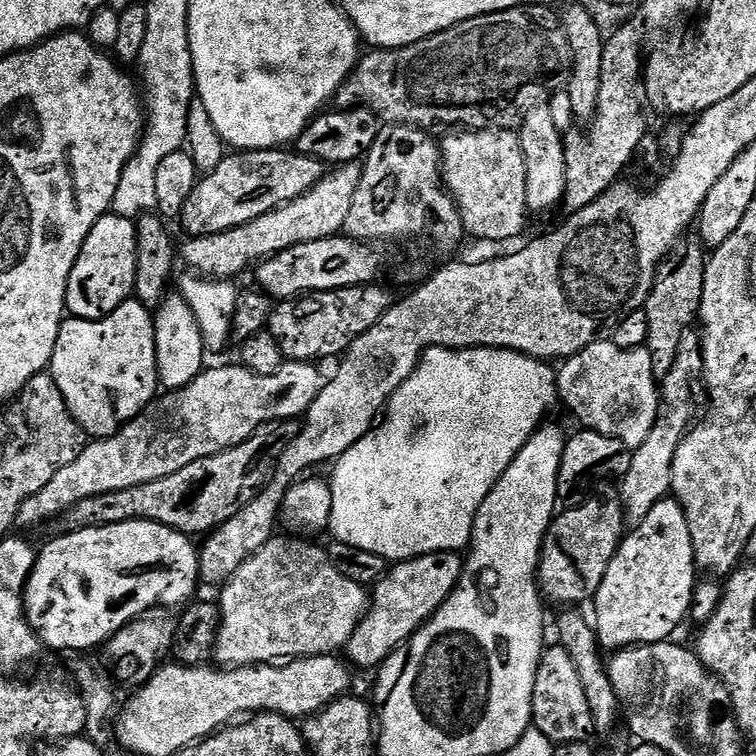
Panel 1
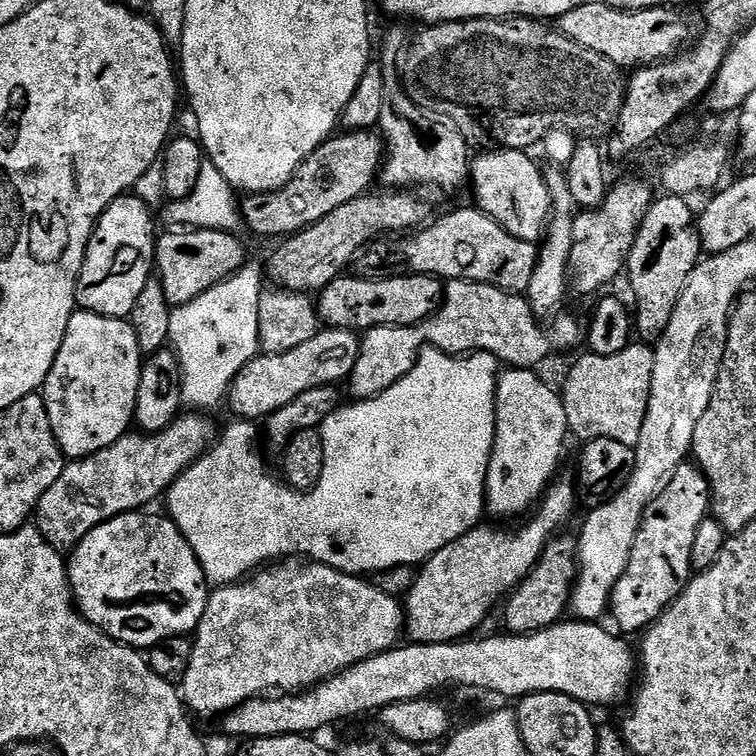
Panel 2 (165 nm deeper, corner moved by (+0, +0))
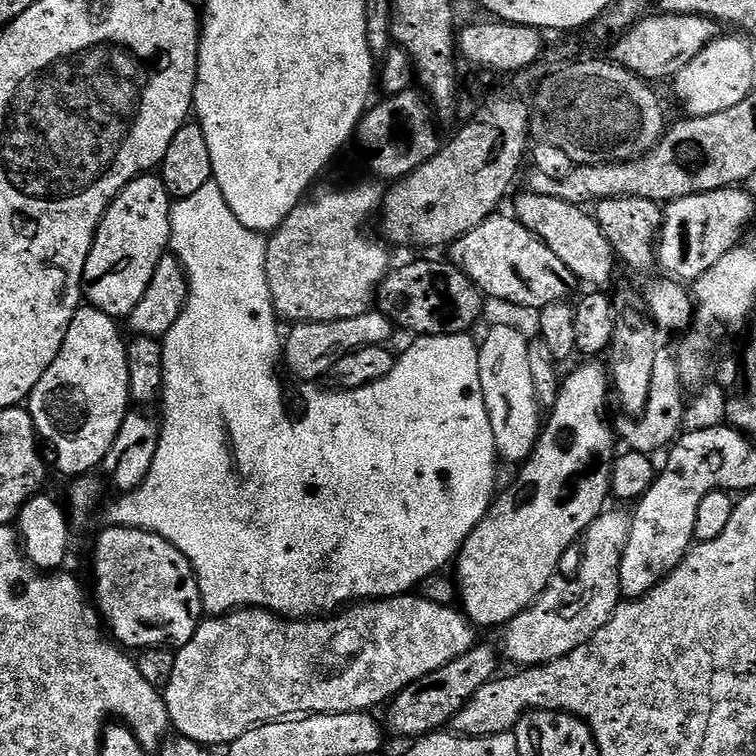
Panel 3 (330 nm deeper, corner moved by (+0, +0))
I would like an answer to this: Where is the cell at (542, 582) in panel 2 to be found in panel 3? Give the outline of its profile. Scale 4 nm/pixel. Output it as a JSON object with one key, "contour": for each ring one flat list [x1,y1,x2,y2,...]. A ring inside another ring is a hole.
{"contour":[[478,642,475,647,471,648,466,654,462,654,458,658,454,658,454,662,450,662,446,666,442,666,438,670,434,670,434,674,430,674,429,676,423,676,421,680,416,680,411,684,410,686,406,686,404,689,400,691,400,693,395,696,394,699,387,705,386,711,388,711,388,724,390,727,393,728,394,731,397,732,400,736,408,736,407,738,419,738,421,736,426,736,430,732,438,732,441,731,446,725,449,725,451,723,451,720,466,704,466,702,474,696,474,694,478,694,478,690,482,690,482,686,486,686,488,683,490,683,492,680,497,679,498,671,496,672,496,667,499,666,501,657,498,655,498,648,496,645,496,648,492,644,484,644,484,642]]}

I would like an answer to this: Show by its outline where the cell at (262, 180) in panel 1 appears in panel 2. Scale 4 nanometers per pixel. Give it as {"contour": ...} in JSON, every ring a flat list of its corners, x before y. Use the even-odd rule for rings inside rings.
{"contour":[[376,130,366,132,341,131,328,137,328,141,298,166,288,182,273,192,254,192,239,201,243,223,260,236,287,238,308,228,318,218,338,210,346,202,365,195,377,183,382,172,386,149]]}

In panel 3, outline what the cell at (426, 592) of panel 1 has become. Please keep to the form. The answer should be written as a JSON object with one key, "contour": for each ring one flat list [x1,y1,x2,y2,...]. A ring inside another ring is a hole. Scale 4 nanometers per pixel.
{"contour":[[584,362,581,368,576,369,567,377,563,377,560,393,557,396,557,404,550,409,549,418,547,417,546,423,543,425,540,433,539,440,536,441,536,449,532,451,531,456,523,461,520,473,516,476,516,481,505,490,501,491,499,495,493,499,492,504,488,508,487,514,478,522,478,526,474,526,474,530,466,538,466,542,460,548,460,555,454,561,454,579,458,589,458,600,462,605,462,611,473,625,479,629,483,628,496,628,507,625,508,621,512,620,515,616,520,616,523,612,527,612,529,608,535,604,536,599,540,597,543,592,548,589,549,584,553,583,556,572,556,567,560,564,560,559,564,556,564,551,571,546,572,543,579,541,583,537,584,532,594,522,594,518,598,518,606,511,607,500,610,500,610,493,612,490,612,461,617,455,618,436,612,428,608,425,608,420,604,417,604,411,608,408,608,396,610,400,610,372,607,367,604,368,600,362]]}

